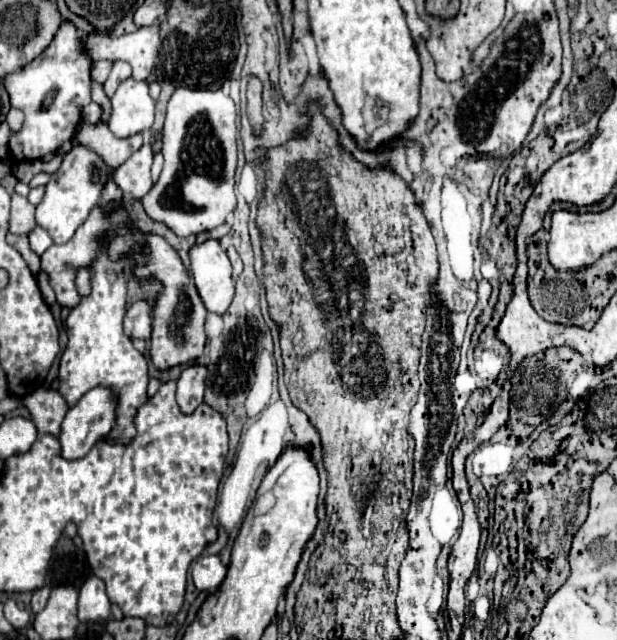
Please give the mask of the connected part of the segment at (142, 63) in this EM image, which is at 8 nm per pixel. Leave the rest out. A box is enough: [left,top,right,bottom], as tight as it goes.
[84,26,160,80]

